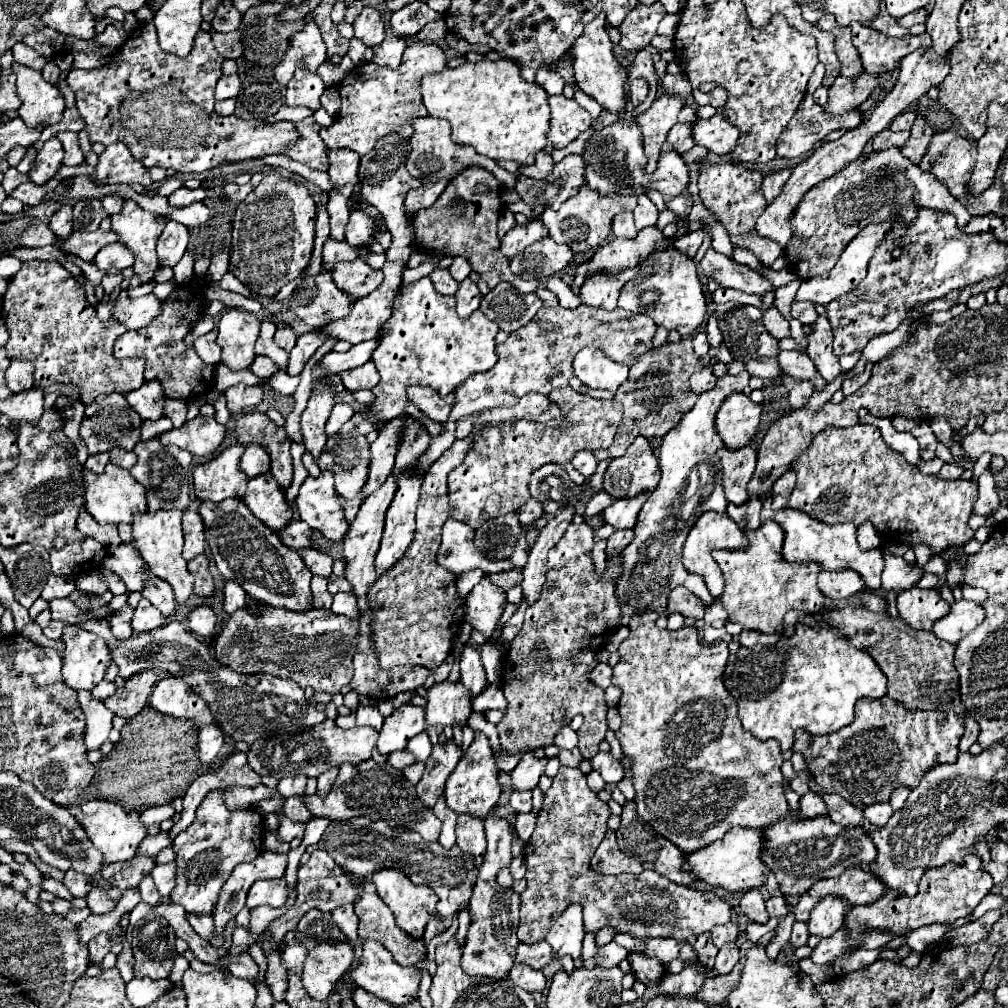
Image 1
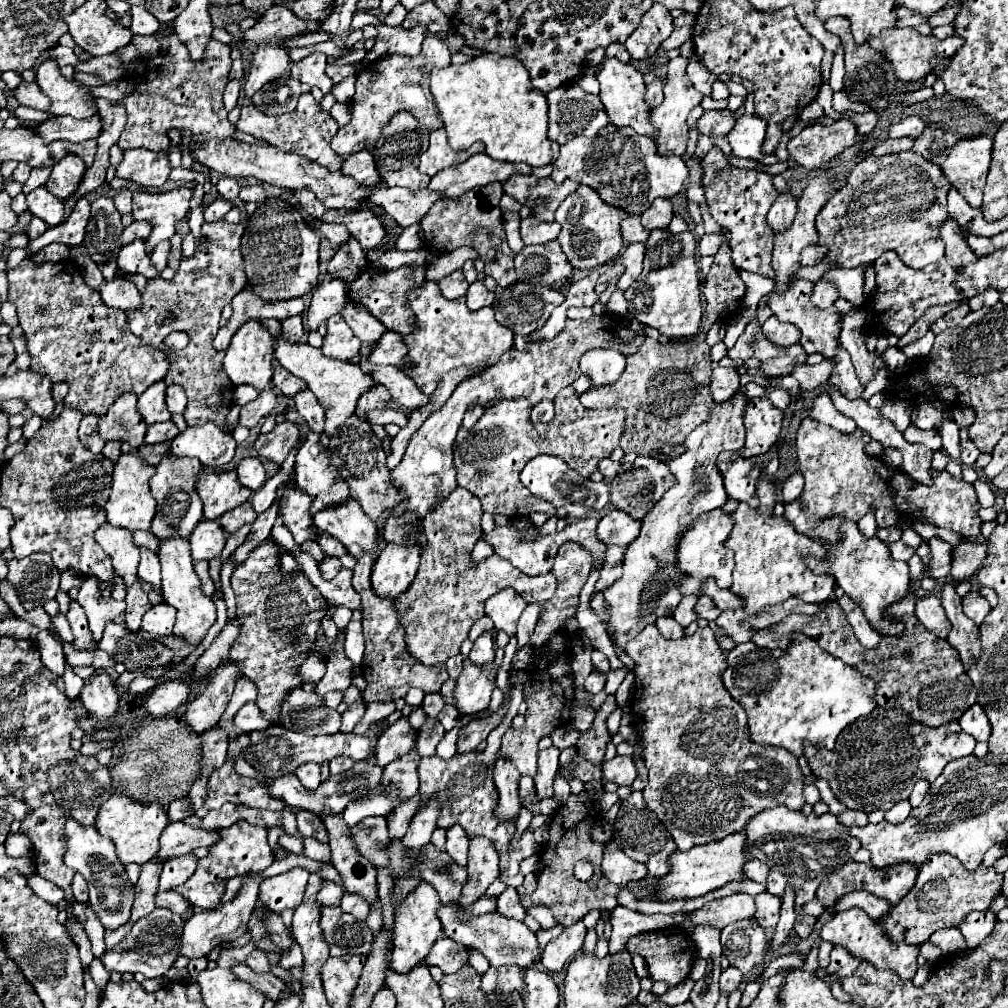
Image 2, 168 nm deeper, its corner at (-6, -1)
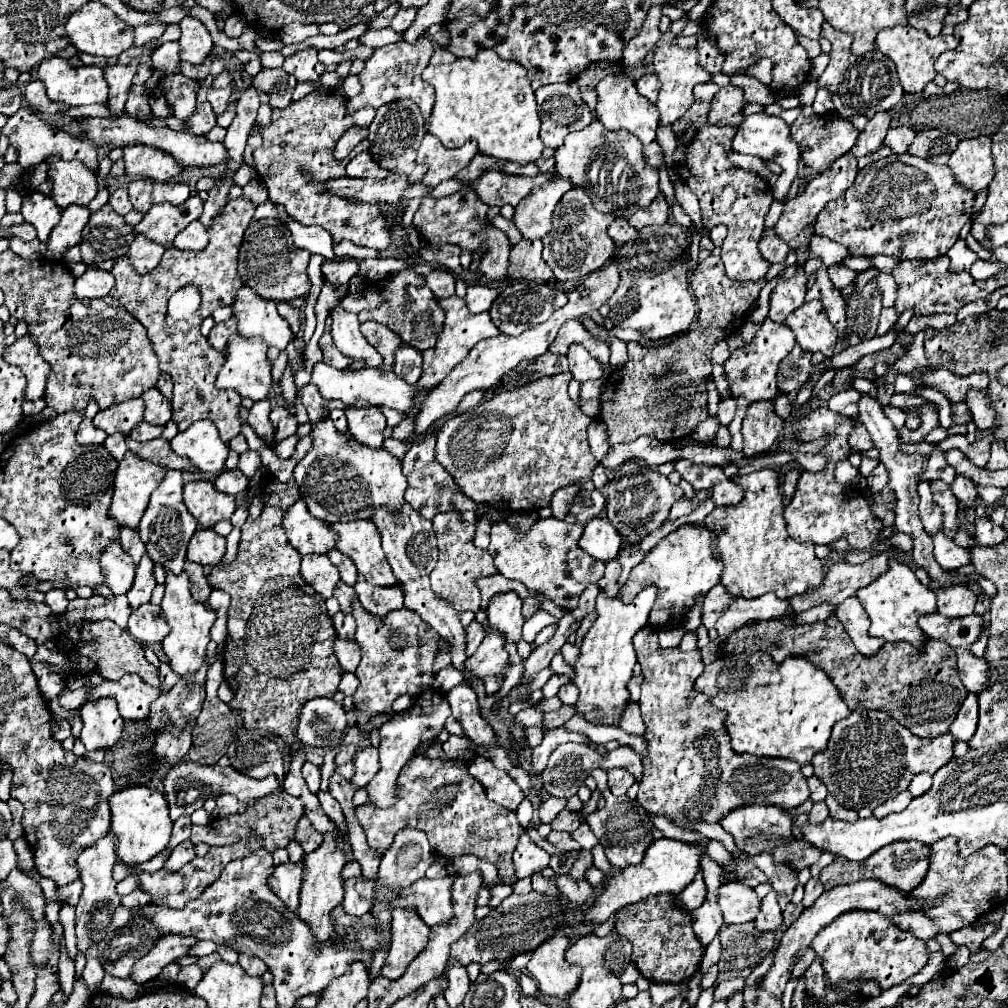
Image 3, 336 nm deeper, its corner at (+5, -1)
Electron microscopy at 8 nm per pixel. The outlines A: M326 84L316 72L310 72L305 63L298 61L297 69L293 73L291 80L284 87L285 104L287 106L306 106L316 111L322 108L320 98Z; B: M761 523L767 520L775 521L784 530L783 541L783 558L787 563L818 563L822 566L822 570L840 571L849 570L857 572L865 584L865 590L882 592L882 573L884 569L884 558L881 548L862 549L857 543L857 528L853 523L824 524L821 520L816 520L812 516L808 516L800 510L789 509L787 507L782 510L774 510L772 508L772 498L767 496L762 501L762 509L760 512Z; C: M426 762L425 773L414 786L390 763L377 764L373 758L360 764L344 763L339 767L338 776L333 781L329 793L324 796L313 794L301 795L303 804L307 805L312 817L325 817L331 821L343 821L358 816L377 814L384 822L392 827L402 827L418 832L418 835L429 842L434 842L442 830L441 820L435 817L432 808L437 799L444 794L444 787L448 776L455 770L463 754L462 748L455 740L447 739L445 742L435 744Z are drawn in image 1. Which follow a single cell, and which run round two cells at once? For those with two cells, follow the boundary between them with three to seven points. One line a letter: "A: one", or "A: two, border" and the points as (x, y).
A: one
B: one
C: two, border (416, 786), (416, 796), (426, 808), (431, 809)

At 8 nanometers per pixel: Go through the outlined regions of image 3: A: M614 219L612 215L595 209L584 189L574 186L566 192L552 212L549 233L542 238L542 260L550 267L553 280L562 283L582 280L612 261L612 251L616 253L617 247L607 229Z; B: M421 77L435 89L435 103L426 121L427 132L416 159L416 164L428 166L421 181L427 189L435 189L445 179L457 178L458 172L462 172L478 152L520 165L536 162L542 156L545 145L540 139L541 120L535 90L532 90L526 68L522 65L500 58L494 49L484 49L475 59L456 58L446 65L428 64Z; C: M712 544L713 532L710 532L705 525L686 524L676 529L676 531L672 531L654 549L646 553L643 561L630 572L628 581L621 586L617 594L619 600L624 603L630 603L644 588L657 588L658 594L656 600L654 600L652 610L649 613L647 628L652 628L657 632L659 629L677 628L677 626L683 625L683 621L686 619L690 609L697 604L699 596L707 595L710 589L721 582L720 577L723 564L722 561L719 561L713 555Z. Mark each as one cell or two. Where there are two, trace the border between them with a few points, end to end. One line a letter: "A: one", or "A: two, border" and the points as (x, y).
A: one
B: two, border (427, 132), (435, 135), (448, 148), (456, 148), (468, 139), (472, 139), (479, 151)
C: one

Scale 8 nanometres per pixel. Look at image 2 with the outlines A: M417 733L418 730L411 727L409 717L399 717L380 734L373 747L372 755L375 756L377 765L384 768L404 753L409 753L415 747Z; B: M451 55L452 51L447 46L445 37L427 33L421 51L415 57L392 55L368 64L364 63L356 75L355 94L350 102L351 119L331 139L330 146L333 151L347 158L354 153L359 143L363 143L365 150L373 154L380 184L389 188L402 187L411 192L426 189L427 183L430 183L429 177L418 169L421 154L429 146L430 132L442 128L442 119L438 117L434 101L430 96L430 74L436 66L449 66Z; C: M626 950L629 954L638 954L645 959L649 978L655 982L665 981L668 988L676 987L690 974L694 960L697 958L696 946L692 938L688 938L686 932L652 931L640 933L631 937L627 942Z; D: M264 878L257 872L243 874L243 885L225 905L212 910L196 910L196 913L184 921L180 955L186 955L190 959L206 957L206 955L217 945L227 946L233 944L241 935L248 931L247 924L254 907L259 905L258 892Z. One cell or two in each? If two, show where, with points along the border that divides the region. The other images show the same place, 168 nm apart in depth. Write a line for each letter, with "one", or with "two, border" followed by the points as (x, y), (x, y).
A: one
B: two, border (429, 132), (407, 111), (399, 111), (384, 127), (374, 144), (372, 152)
C: one
D: one

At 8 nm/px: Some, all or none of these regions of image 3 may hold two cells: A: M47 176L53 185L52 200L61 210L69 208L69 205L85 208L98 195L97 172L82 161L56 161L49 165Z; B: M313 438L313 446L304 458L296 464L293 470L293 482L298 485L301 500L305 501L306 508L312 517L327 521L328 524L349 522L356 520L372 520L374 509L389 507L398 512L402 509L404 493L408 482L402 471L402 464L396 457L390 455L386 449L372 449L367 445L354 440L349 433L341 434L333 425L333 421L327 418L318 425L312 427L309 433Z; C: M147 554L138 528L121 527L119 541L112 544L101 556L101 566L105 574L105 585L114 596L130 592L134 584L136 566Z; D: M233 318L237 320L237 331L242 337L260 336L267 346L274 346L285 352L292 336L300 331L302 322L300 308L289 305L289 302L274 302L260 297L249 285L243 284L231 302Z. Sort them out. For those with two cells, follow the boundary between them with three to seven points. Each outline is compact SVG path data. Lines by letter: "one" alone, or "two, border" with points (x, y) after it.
A: one
B: one
C: two, border (119, 541), (123, 550), (136, 564)
D: two, border (277, 302), (277, 312), (286, 321), (292, 335)

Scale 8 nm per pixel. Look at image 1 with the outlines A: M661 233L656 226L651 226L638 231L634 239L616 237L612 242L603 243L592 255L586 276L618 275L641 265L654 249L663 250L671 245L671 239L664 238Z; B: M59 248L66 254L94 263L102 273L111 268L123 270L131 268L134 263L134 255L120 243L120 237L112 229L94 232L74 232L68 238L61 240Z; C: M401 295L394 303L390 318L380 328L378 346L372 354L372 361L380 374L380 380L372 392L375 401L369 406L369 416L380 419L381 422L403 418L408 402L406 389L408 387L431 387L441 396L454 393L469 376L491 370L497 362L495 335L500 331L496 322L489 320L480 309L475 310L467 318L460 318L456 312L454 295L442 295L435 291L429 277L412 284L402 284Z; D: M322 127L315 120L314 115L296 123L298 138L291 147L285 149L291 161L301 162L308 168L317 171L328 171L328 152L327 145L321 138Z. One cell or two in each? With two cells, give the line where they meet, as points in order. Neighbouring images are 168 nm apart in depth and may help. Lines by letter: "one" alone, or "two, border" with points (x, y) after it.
A: one
B: two, border (119, 242), (114, 241), (104, 245), (95, 254), (92, 262)
C: one
D: one

